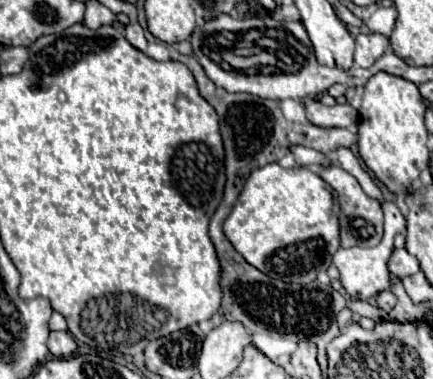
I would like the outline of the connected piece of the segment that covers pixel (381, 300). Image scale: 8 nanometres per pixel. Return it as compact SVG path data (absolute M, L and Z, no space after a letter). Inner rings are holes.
M388 289L388 291L380 291L380 295L376 295L376 307L380 307L382 311L390 311L392 307L396 305L396 297L394 293Z

